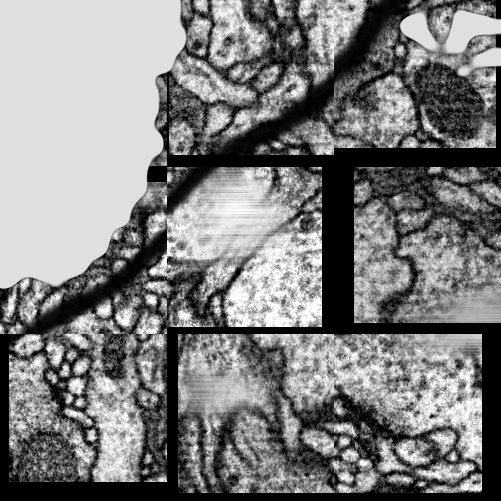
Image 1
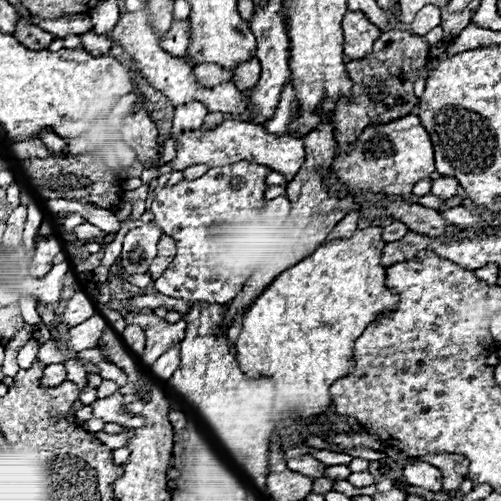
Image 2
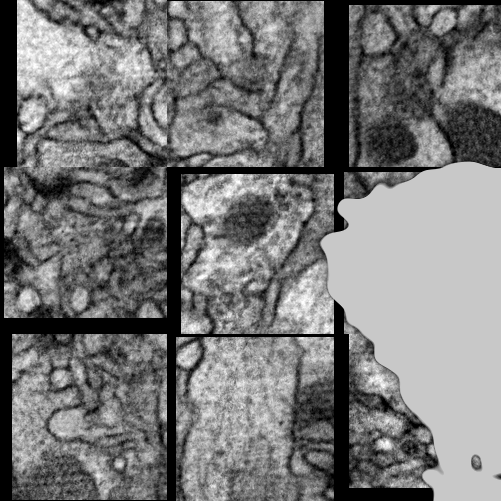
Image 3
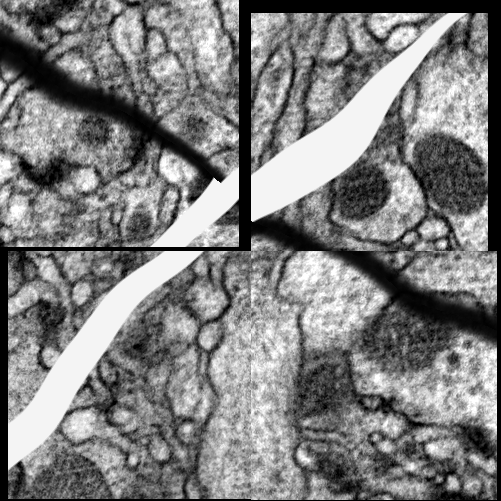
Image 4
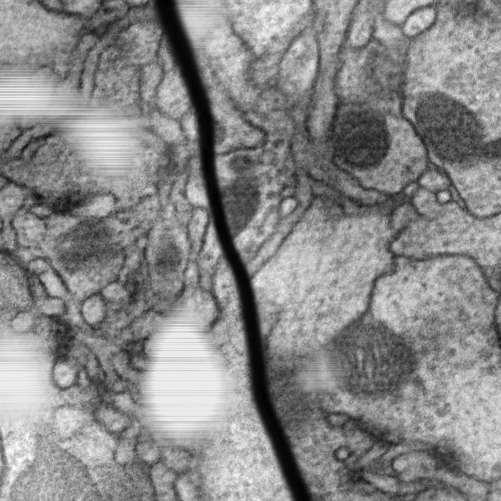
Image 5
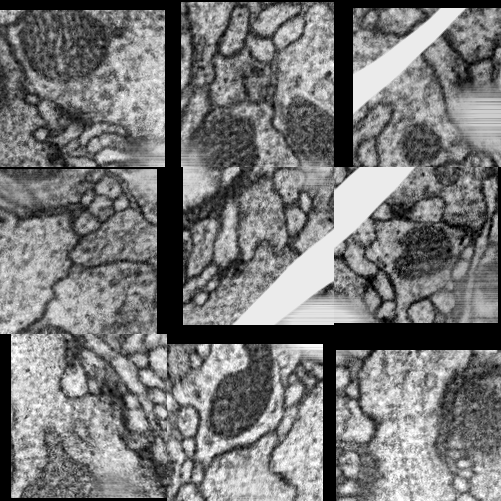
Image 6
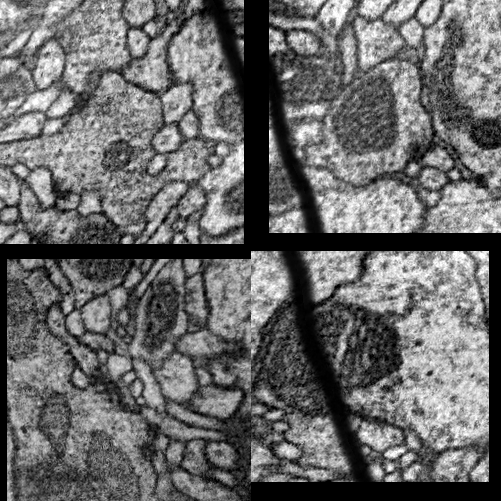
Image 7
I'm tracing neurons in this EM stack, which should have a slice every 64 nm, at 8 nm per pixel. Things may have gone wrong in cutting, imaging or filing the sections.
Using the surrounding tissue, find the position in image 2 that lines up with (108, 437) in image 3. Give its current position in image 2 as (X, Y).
(113, 425)

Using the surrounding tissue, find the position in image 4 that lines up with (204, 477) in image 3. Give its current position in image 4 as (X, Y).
(220, 468)

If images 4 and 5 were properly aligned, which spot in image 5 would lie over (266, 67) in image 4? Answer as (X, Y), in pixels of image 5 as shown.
(287, 53)

